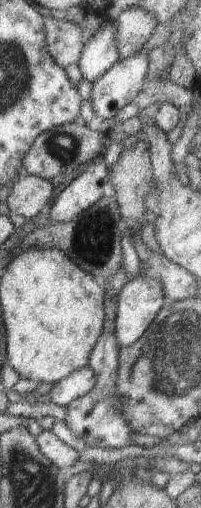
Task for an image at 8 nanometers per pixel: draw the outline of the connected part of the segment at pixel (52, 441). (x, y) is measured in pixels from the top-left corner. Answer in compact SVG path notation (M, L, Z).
M43 430L35 442L40 453L62 471L70 469L79 460L79 452L64 444L51 430Z

